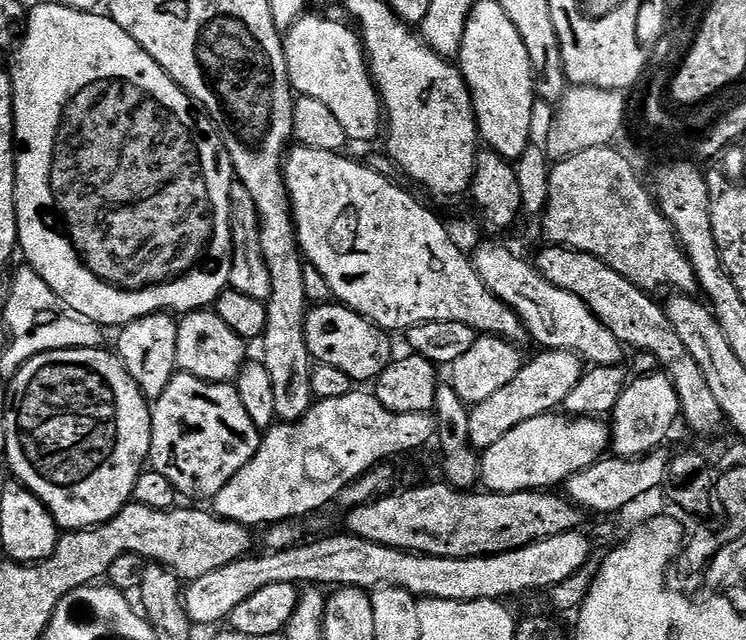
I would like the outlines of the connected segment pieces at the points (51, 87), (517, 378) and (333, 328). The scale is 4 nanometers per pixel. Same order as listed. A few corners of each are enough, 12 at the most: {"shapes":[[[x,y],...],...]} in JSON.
{"shapes":[[[99,11],[11,57],[16,239],[123,326],[230,285],[232,163]],[[540,350],[486,402],[471,405],[483,450],[530,418],[555,413],[586,371]],[[339,302],[304,318],[315,363],[374,382],[389,333]]]}

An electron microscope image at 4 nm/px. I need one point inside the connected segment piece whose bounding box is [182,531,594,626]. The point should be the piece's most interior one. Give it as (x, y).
(347, 561)

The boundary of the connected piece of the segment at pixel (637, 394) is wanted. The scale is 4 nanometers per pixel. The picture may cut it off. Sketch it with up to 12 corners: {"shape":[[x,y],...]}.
{"shape":[[659,370],[633,379],[610,414],[611,451],[655,452],[680,419]]}

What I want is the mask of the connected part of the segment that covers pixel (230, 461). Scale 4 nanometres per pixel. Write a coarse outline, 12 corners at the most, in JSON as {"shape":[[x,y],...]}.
{"shape":[[177,371],[151,405],[151,471],[211,501],[261,429],[235,383]]}

